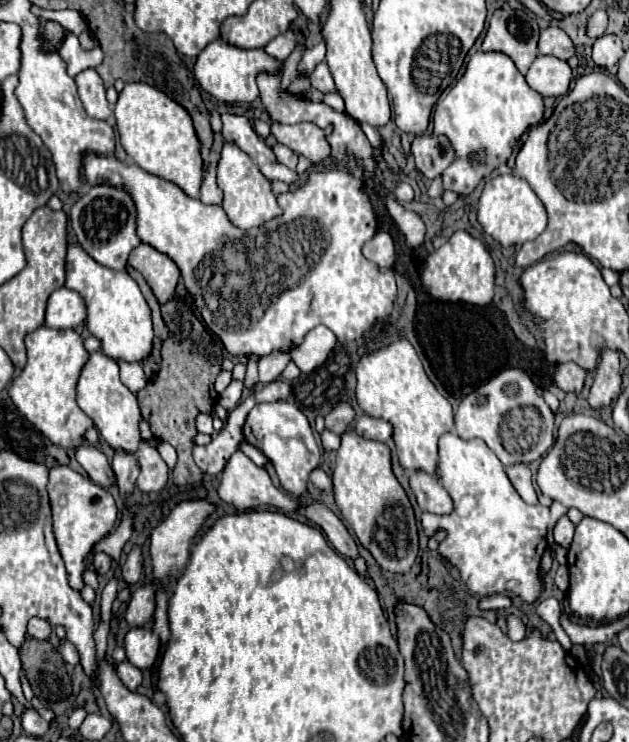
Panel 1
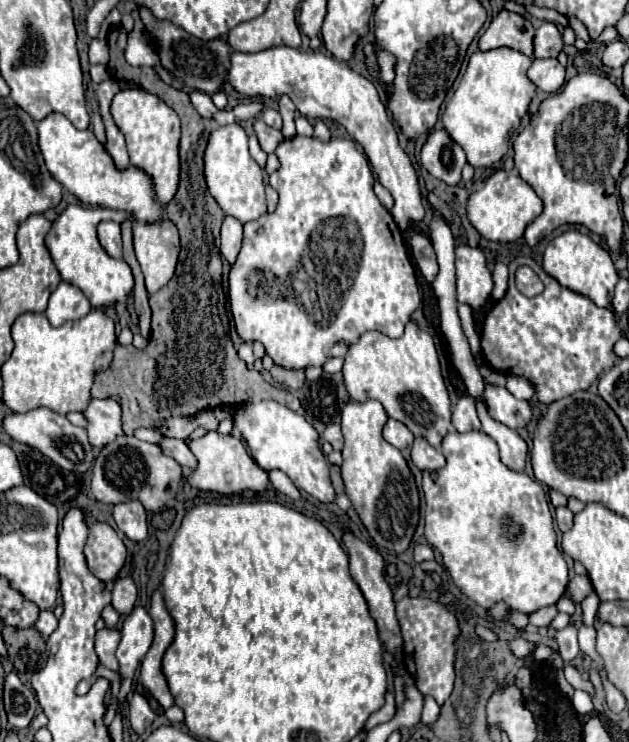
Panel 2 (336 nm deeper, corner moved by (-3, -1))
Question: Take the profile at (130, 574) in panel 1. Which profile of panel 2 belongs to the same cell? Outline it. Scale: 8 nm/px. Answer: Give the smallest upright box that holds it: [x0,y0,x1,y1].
[113,576,137,614]

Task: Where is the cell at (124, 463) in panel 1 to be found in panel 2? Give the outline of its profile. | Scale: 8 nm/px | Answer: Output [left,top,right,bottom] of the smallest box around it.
[113,500,147,542]

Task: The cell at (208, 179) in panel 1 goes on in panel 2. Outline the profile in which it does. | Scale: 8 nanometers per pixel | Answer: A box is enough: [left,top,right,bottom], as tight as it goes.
[221,216,243,264]

